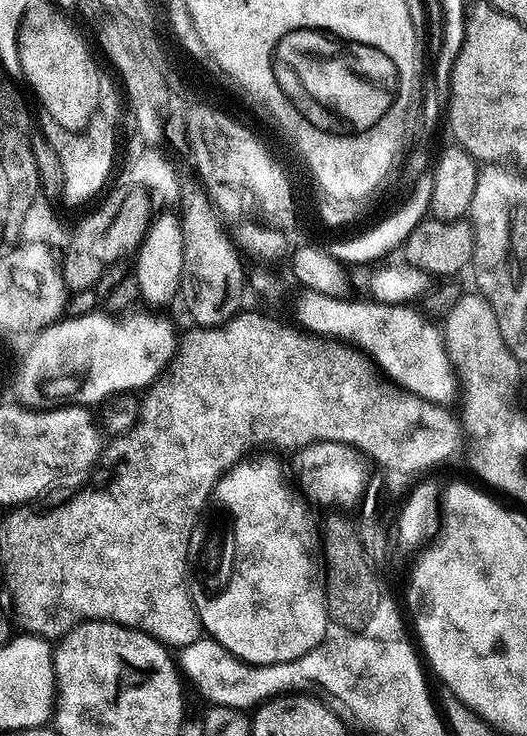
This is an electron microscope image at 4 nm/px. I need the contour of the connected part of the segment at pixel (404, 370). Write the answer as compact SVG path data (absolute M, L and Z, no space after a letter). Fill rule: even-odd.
M307 290L299 294L295 323L307 333L317 338L343 342L363 352L397 389L405 388L403 391L409 396L445 406L451 405L455 396L457 399L458 381L444 349L444 335L419 307L379 304L371 298L344 300L343 295L327 296Z

